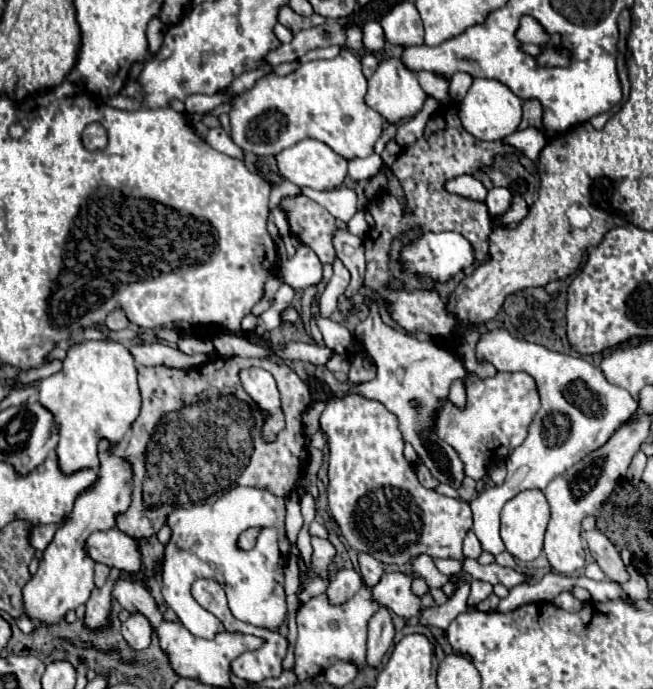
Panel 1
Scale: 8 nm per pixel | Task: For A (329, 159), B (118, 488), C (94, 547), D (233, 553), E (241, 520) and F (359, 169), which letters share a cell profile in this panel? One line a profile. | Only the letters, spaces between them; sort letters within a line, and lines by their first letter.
A
B
C
D E
F

